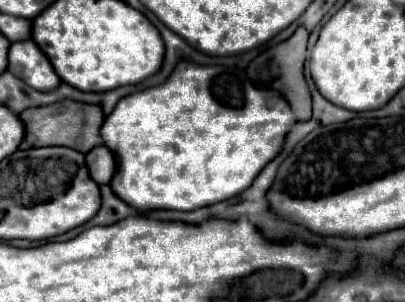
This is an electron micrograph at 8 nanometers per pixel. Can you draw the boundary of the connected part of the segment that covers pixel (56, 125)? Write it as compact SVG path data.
M63 99L55 105L45 105L45 107L35 107L35 109L25 109L19 115L25 123L25 139L19 145L21 149L31 149L31 147L47 147L47 145L63 145L71 149L79 149L81 153L89 153L93 147L101 145L101 135L99 129L103 125L103 111L99 105L89 105L73 99Z

